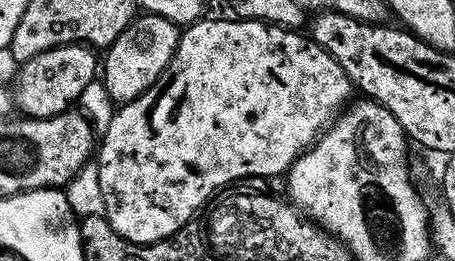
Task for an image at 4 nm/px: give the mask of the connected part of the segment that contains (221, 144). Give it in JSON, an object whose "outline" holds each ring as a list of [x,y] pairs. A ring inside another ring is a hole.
{"outline":[[[200,19],[191,22],[179,34],[179,45],[175,48],[173,59],[165,71],[137,99],[120,104],[116,108],[109,127],[101,135],[101,144],[97,149],[97,164],[101,179],[101,195],[105,199],[103,213],[107,222],[125,240],[138,245],[152,245],[155,241],[174,238],[179,229],[211,196],[215,189],[227,185],[230,181],[261,177],[270,179],[286,174],[291,164],[315,144],[320,133],[330,126],[333,118],[352,100],[353,86],[345,71],[331,57],[326,49],[321,48],[310,36],[291,28],[268,25],[266,21],[229,21],[226,19]]]}

